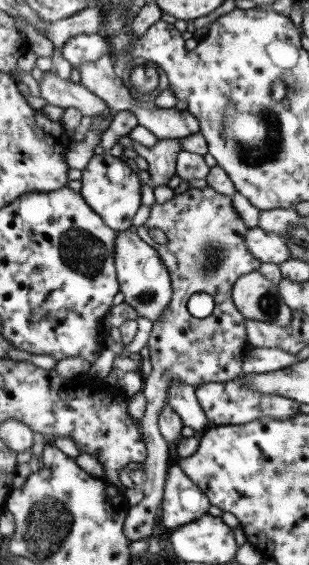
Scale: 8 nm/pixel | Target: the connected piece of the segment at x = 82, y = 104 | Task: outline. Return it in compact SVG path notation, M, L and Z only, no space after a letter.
M53 70L42 72L38 81L40 97L46 100L46 103L56 107L75 107L81 111L81 115L90 117L100 114L104 118L112 119L112 111L107 105L93 93L90 93L79 83L68 82L60 79Z

